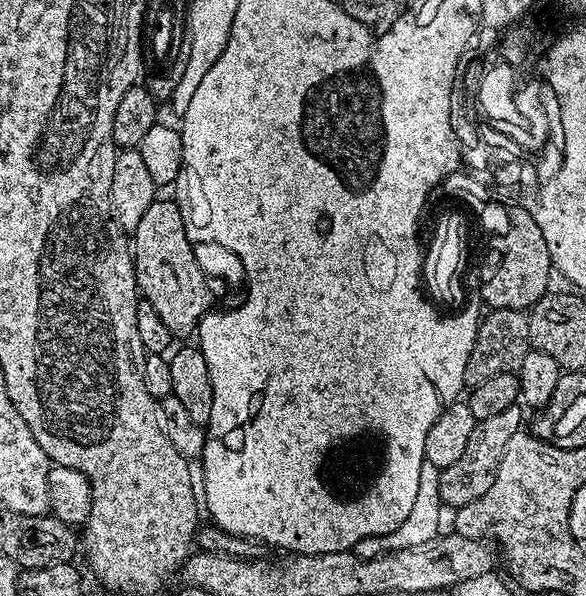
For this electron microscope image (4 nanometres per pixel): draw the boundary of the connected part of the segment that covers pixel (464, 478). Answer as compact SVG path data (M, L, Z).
M519 405L511 406L498 416L490 416L490 420L476 423L474 432L470 432L470 440L466 443L466 452L462 452L461 458L454 464L440 471L438 492L443 505L459 508L490 492L490 484L494 484L498 476L498 464L502 464L502 452L506 452L510 436L521 433L520 410Z

